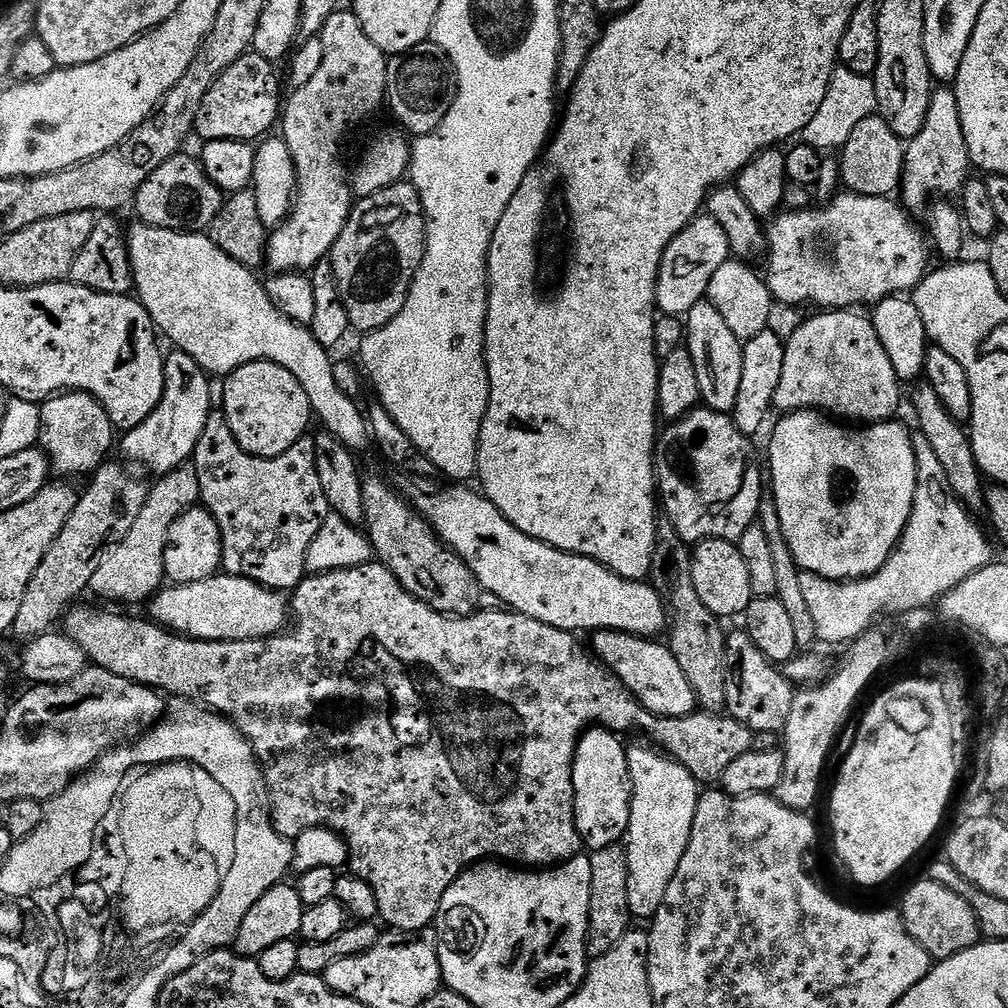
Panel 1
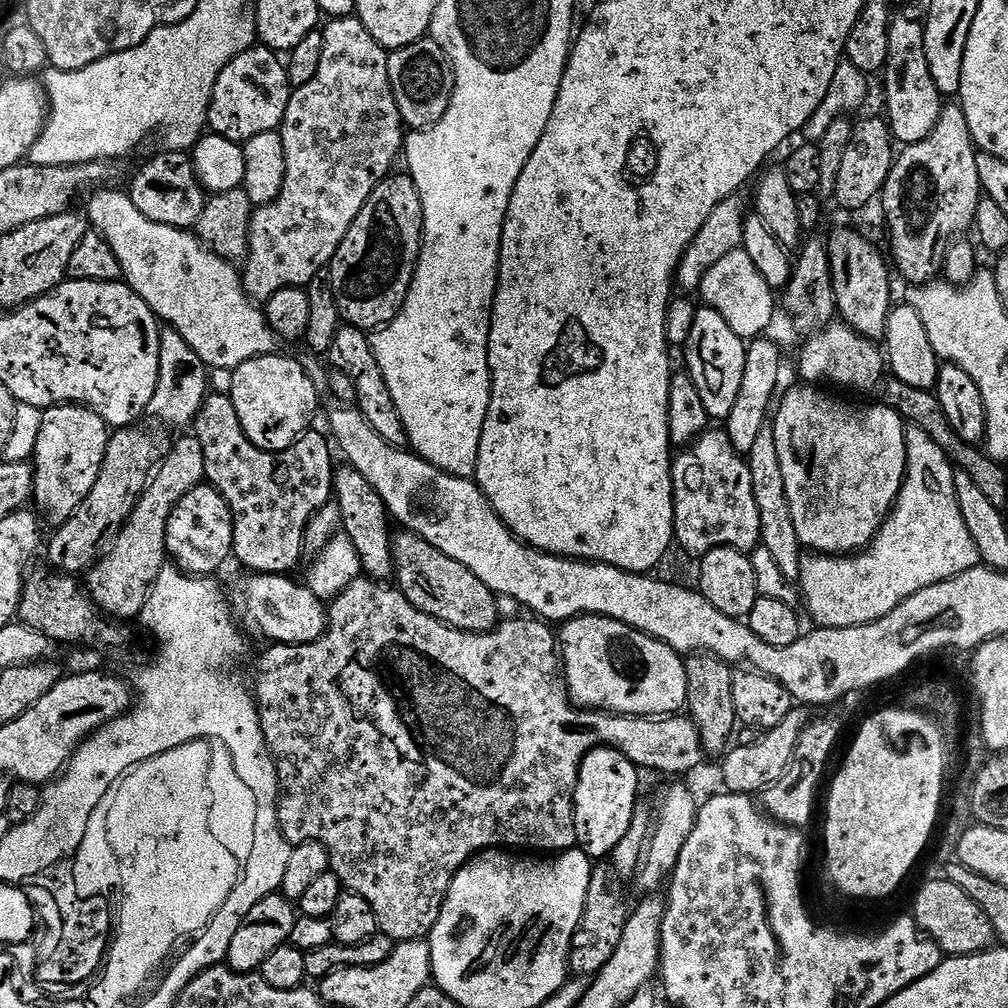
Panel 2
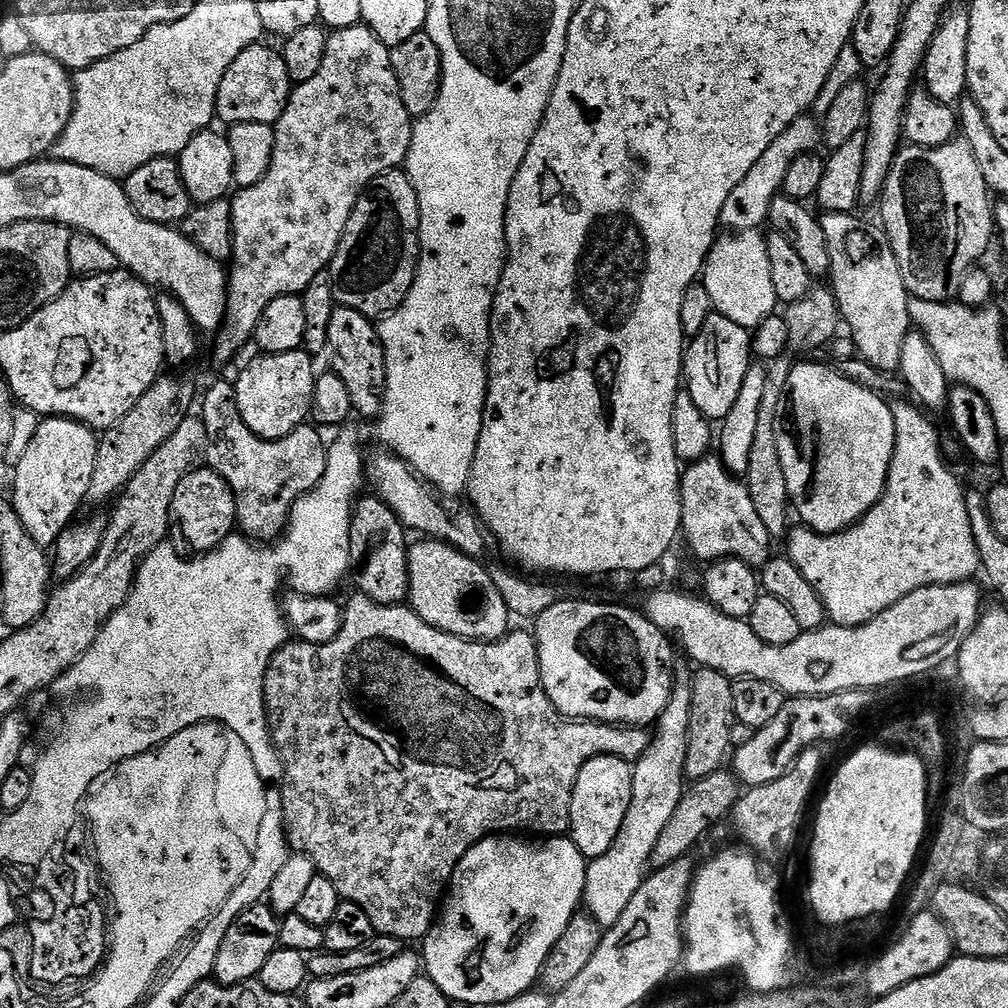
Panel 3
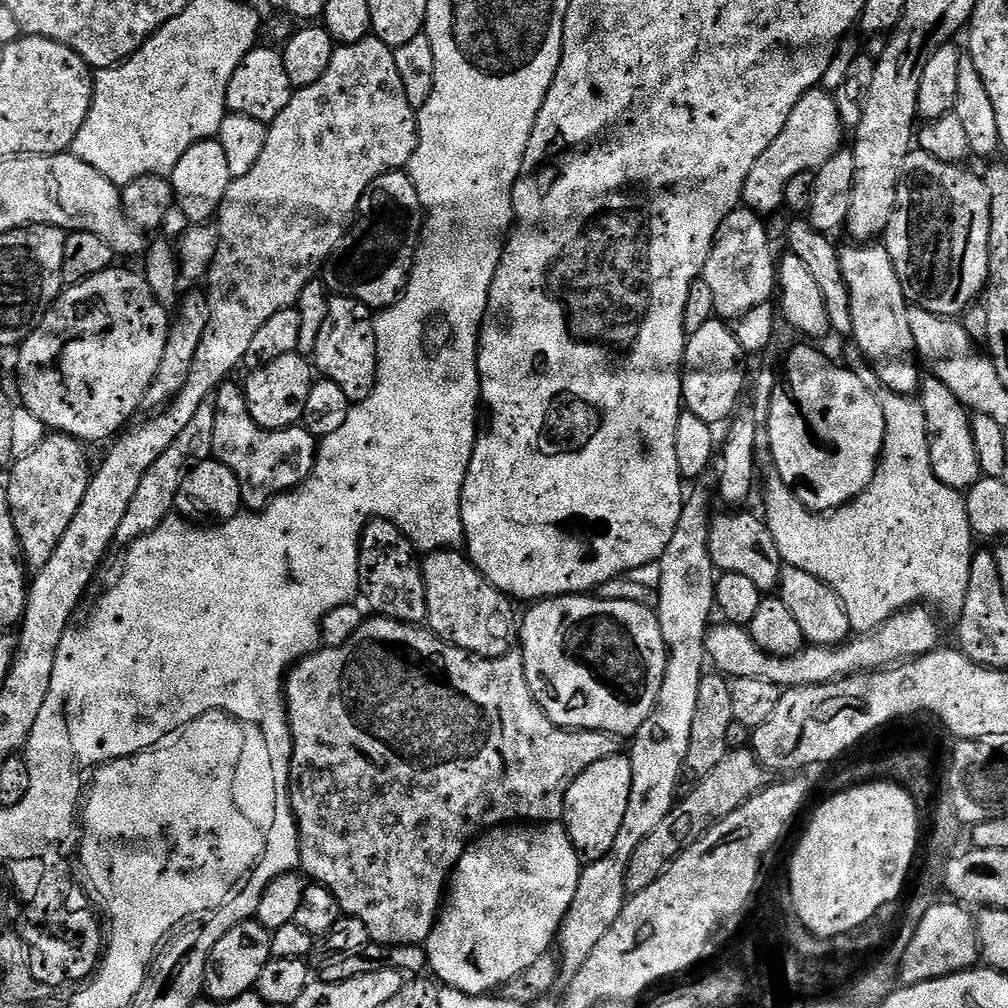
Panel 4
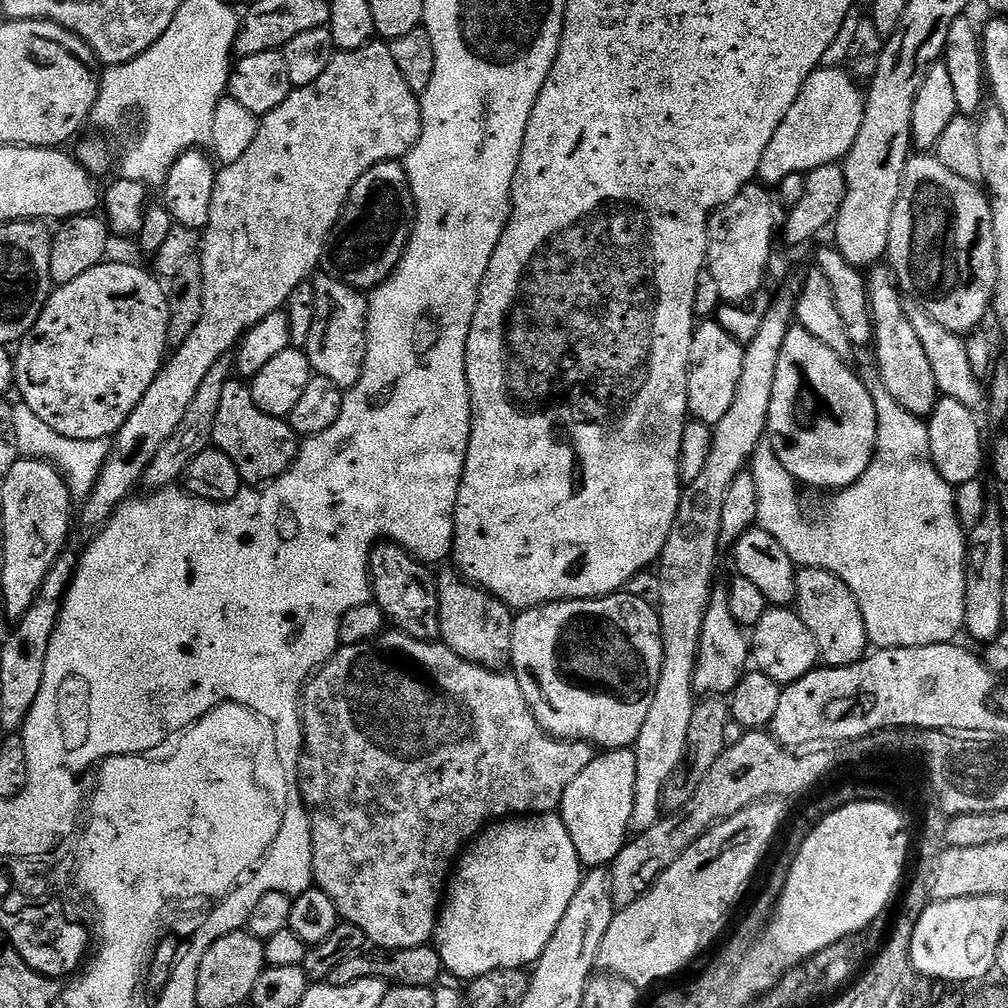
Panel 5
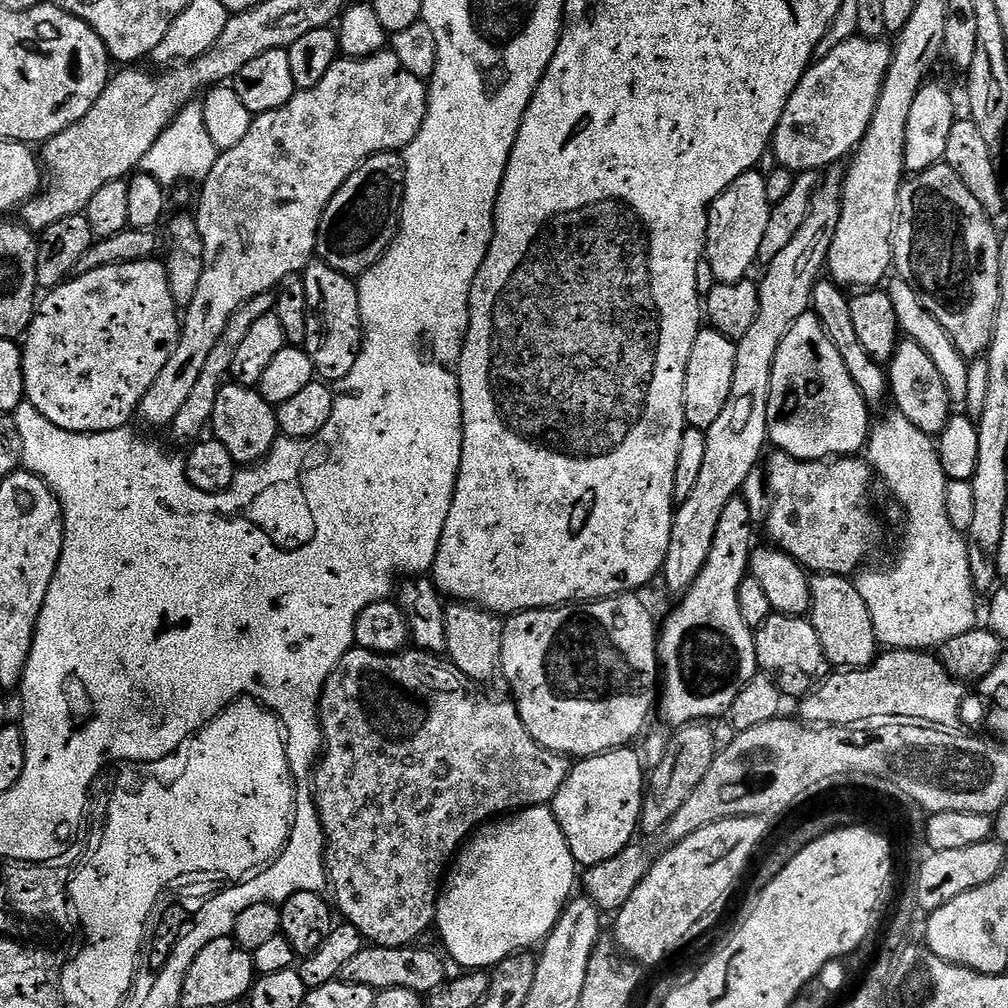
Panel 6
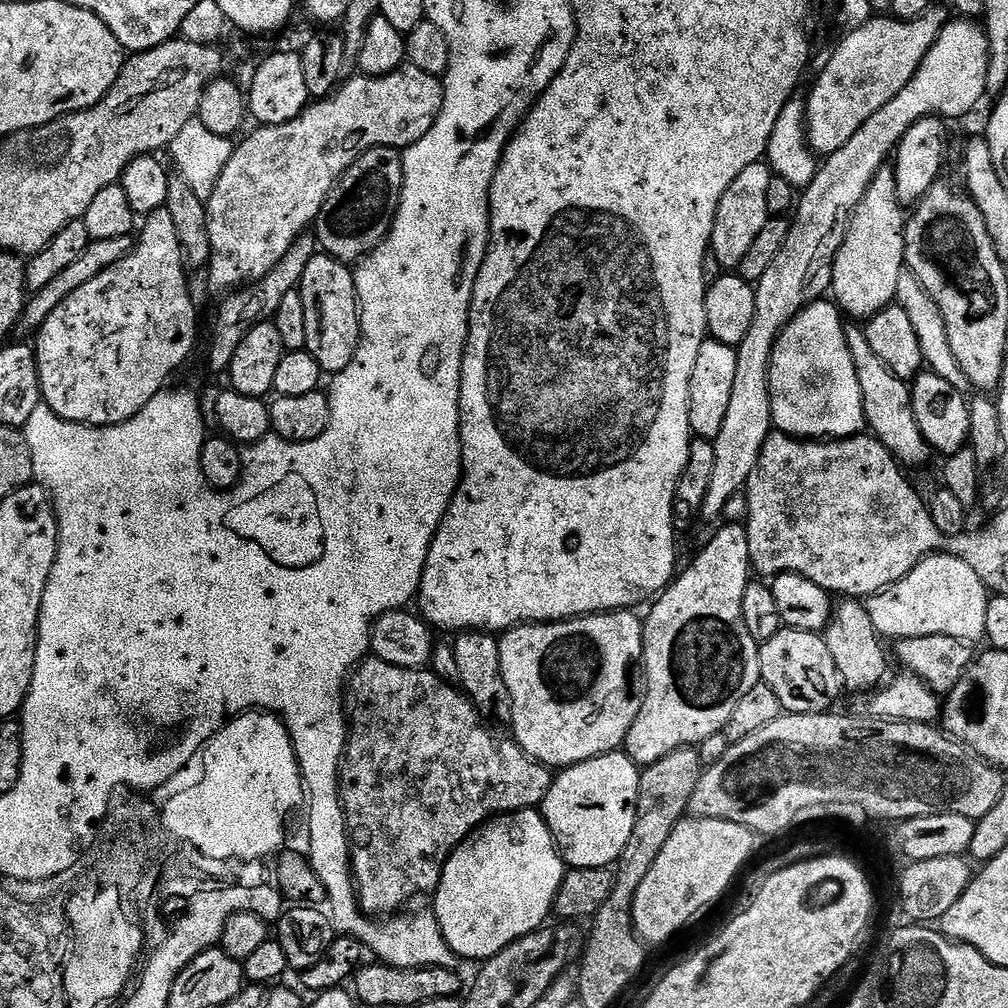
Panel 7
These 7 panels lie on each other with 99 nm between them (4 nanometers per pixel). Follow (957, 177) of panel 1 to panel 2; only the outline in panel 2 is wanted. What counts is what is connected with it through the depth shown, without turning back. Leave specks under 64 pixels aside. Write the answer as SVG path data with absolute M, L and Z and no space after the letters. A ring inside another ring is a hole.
M948 102L931 134L922 142L907 145L901 151L904 153L893 159L882 201L884 216L888 219L888 240L892 243L890 260L895 271L909 280L909 285L937 279L944 267L949 244L972 228L982 195L977 151L966 114L959 103Z

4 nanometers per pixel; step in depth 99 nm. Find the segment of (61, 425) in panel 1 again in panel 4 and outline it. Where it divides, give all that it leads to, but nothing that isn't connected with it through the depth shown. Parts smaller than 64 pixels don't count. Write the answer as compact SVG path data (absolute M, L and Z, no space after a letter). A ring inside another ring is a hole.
M48 434L37 448L23 453L7 473L10 514L14 518L24 563L29 569L38 570L50 562L54 550L58 550L58 542L62 542L62 534L66 534L74 514L78 514L82 498L86 498L90 468L88 472L84 448L85 445L72 436Z

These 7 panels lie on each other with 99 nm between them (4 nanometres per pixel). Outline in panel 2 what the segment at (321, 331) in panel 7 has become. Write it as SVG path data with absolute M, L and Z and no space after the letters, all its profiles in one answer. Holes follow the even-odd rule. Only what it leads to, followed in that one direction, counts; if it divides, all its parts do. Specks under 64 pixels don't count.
M342 326L338 334L334 334L334 346L326 354L327 359L332 359L331 367L335 371L346 374L350 382L354 382L356 391L355 407L360 409L362 418L374 426L377 434L382 434L386 442L390 442L396 448L407 449L409 447L406 426L402 422L402 414L398 414L394 398L388 389L386 378L382 374L382 366L378 366L378 358L372 349L372 341L369 333L362 328Z

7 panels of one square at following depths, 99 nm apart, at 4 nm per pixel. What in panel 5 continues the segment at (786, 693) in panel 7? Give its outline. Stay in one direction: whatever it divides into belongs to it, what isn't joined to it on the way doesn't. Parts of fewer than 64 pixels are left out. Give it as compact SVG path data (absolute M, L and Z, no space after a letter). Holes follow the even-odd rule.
M770 606L750 632L750 660L755 671L765 672L774 682L787 686L813 672L821 663L818 642L806 627L806 622L792 606Z

